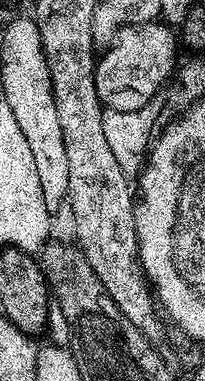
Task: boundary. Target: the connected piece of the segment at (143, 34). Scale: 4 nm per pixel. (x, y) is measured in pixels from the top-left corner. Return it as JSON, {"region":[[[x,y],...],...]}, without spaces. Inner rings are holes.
{"region":[[[164,23],[125,25],[120,29],[99,54],[96,63],[94,83],[105,110],[112,113],[138,111],[147,101],[153,100],[168,84],[178,65],[176,41],[178,45],[177,34]]]}

